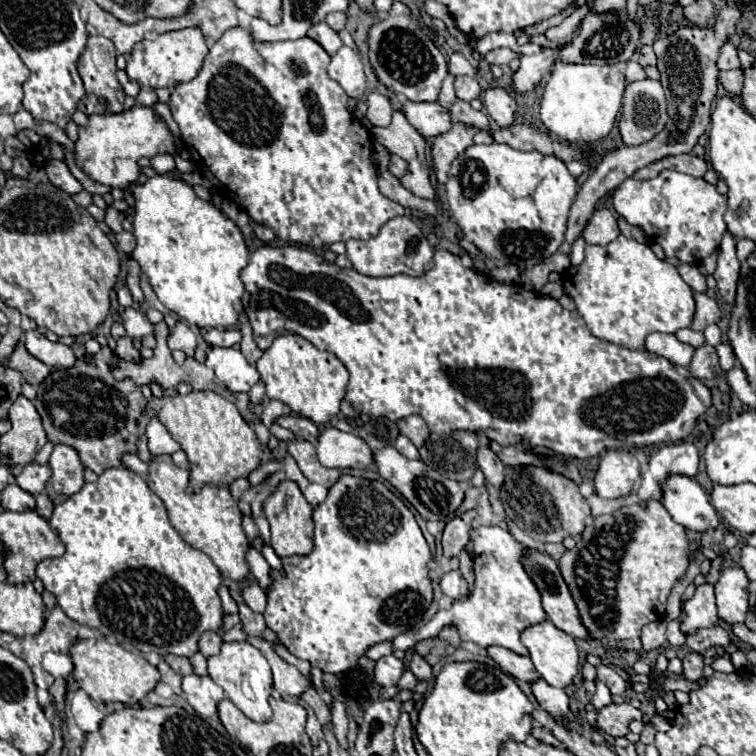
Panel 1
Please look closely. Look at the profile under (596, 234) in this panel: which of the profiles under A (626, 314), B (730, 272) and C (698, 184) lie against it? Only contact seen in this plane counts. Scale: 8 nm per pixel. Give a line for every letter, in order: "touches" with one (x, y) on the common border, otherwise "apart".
A: touches (605, 243)
B: apart
C: touches (614, 211)

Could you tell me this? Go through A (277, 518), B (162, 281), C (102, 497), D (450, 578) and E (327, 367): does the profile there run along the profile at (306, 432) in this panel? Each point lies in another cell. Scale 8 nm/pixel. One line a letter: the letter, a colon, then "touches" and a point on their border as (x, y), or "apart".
A: apart
B: apart
C: apart
D: apart
E: touches (307, 417)

